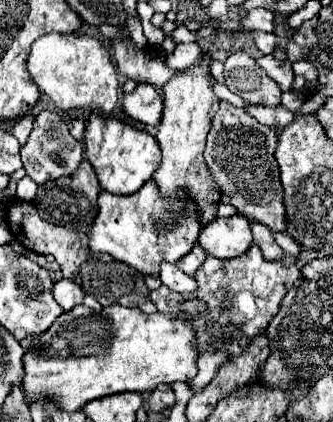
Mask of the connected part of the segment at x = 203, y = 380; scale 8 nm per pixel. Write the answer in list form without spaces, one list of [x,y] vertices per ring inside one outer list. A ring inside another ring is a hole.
[[[217,351],[217,353],[201,353],[199,355],[199,373],[195,375],[195,379],[187,381],[189,389],[193,393],[199,393],[201,389],[205,389],[215,377],[217,377],[217,369],[221,369],[221,365],[225,365],[227,361],[227,351]]]

